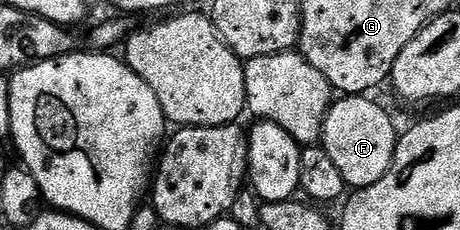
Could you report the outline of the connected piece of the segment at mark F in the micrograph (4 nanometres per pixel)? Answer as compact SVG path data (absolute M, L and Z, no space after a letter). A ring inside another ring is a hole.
M365 94L360 96L342 95L340 98L334 99L320 138L320 143L327 150L327 154L331 154L331 162L335 162L335 166L343 174L346 185L353 190L371 186L375 182L379 182L379 178L388 174L399 139L399 128L393 125L392 118L375 101L369 99L373 98Z

